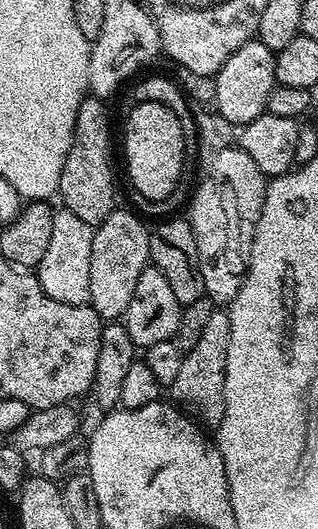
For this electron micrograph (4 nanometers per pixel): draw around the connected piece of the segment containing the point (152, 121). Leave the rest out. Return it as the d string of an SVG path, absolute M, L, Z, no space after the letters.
M141 100L131 106L124 124L124 164L128 167L128 180L142 199L164 200L179 186L184 172L182 126L174 118L174 110L162 106L162 102Z

